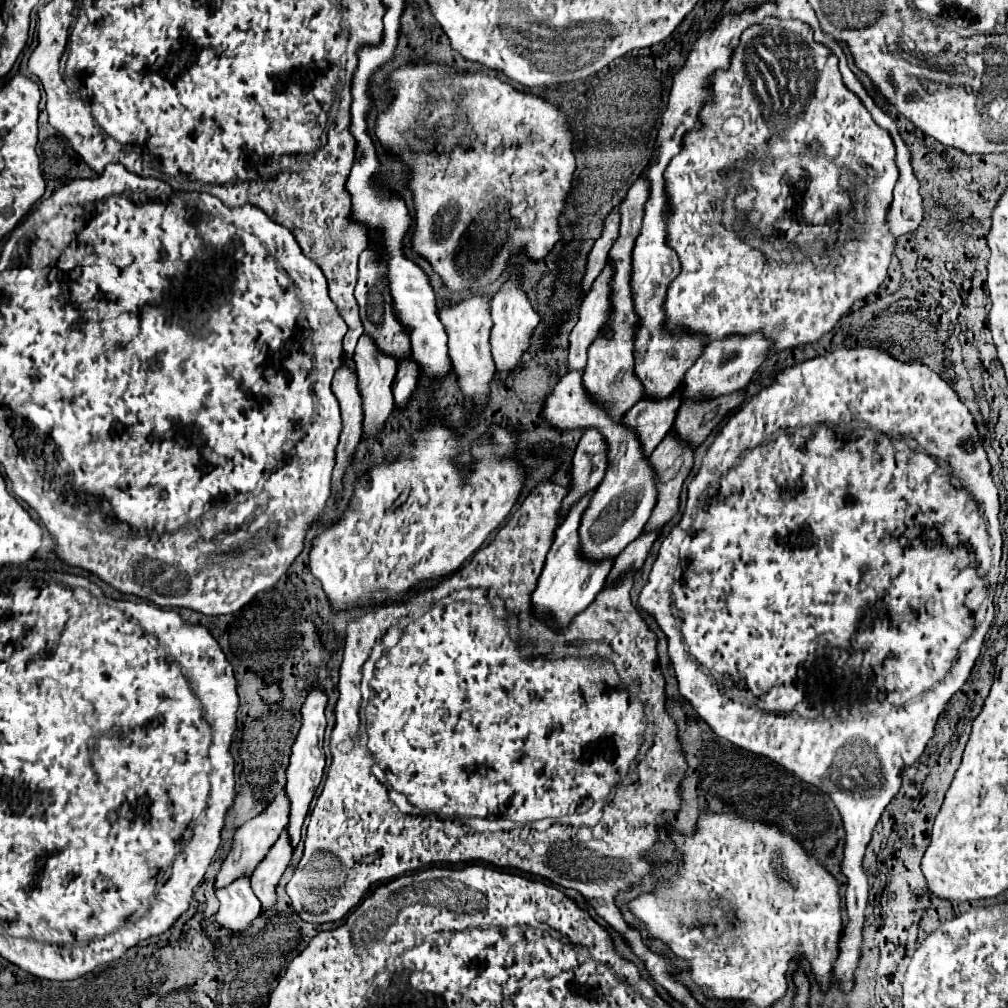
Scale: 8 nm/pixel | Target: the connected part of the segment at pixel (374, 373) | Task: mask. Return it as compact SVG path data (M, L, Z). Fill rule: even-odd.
M360 336L358 346L356 346L356 376L358 376L358 390L362 394L362 412L364 412L364 420L362 420L362 436L364 438L372 438L378 436L384 426L386 420L390 418L392 410L394 410L394 400L392 400L392 380L396 376L396 362L392 356L378 352L376 344L370 342L368 336Z

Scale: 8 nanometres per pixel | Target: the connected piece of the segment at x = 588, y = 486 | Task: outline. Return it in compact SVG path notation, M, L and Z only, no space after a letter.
M586 430L576 446L572 468L570 468L570 488L566 494L566 502L562 502L562 510L558 510L558 522L562 524L566 514L570 512L570 506L574 506L586 492L594 490L602 476L606 474L608 460L606 460L606 442L598 434L598 430Z

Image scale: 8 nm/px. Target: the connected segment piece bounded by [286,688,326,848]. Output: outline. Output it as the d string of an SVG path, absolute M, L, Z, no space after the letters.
M318 688L318 690L310 690L304 706L302 706L302 728L298 732L298 738L294 742L292 748L292 758L290 758L290 766L286 770L288 776L288 784L286 784L286 796L290 800L290 814L288 814L288 838L292 848L298 846L300 842L300 830L304 824L304 818L308 814L310 802L314 798L314 792L322 780L324 774L324 750L322 750L322 742L324 742L324 728L326 728L326 716L324 716L324 708L326 708L326 694Z

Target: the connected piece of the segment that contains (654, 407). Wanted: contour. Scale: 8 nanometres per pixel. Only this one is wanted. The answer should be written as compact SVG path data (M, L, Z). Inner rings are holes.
M672 392L664 400L642 398L624 414L622 422L638 430L638 438L642 438L642 450L646 450L646 456L650 456L652 450L658 446L658 442L662 442L662 438L668 434L676 418L678 406L680 406L680 394Z

